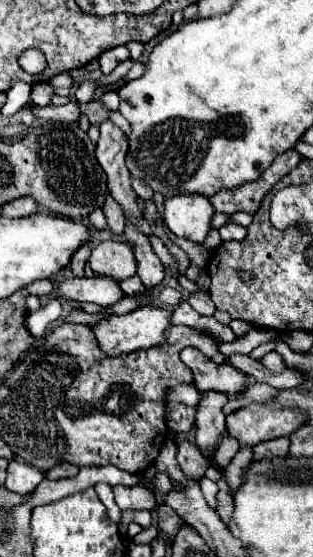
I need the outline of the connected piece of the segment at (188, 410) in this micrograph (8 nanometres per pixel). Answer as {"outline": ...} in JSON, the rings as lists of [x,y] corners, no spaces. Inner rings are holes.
{"outline":[[[178,385],[168,397],[166,423],[176,433],[188,433],[196,425],[196,411],[202,393],[194,385]]]}

